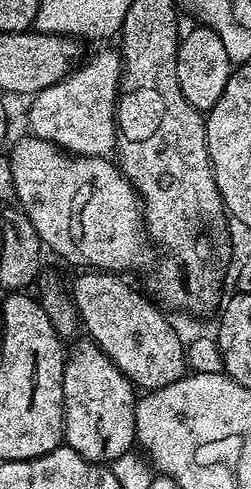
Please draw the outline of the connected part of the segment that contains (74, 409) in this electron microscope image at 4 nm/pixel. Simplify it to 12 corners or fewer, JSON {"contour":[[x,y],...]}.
{"contour":[[90,339],[63,366],[63,440],[132,452],[136,386]]}

